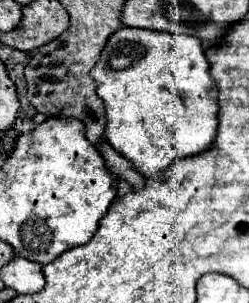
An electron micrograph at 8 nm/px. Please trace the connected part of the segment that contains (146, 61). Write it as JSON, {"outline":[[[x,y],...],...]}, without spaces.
{"outline":[[[118,28],[100,52],[98,62],[90,70],[96,80],[96,94],[106,108],[106,142],[128,158],[134,168],[146,178],[160,178],[168,164],[176,158],[186,158],[210,148],[218,128],[218,104],[216,88],[210,76],[210,64],[204,54],[204,46],[196,36],[168,34],[142,28]]]}

